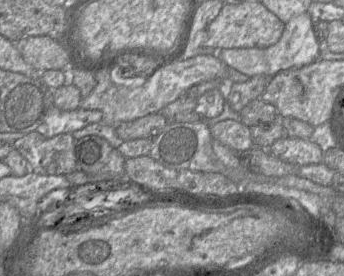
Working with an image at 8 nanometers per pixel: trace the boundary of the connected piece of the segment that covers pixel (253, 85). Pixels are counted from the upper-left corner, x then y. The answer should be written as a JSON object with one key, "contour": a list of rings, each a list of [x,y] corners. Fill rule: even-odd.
{"contour":[[[256,75],[245,82],[231,82],[228,79],[223,79],[217,89],[224,97],[224,104],[227,102],[233,111],[239,113],[249,102],[262,96],[270,78]]]}

